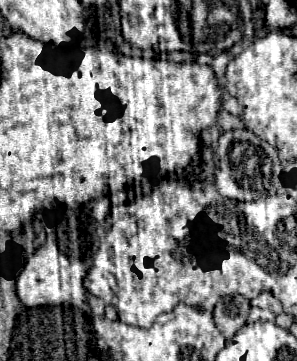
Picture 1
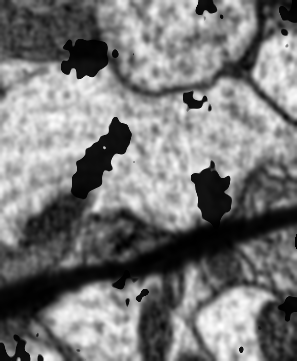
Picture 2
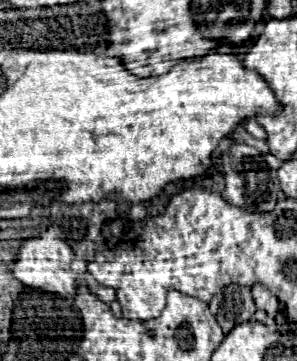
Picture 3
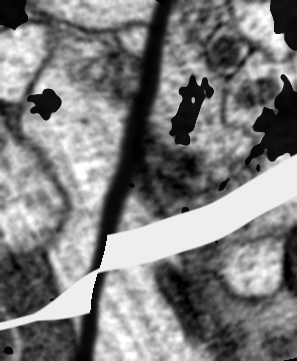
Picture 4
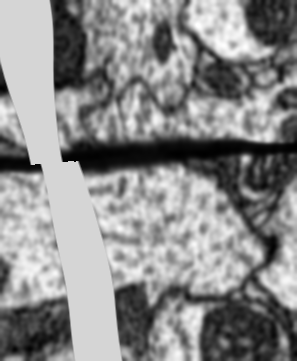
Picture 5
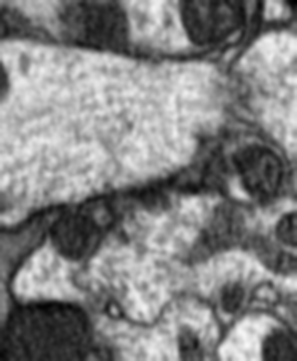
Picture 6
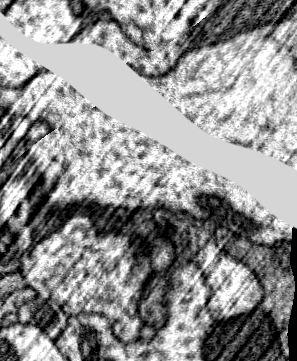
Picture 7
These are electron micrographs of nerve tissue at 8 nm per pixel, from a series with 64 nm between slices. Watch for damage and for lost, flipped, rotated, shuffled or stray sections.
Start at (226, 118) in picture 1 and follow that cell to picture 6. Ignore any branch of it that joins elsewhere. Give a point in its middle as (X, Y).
(236, 127)

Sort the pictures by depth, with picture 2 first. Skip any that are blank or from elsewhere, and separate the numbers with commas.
2, 7, 4, 3, 5, 6, 1

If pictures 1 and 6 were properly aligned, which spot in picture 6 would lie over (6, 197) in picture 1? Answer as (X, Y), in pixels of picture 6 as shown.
(5, 201)

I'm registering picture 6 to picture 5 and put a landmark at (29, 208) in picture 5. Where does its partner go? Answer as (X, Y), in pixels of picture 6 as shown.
(38, 149)

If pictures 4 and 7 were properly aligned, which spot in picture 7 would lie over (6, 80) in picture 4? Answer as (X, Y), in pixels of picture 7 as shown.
(49, 30)

